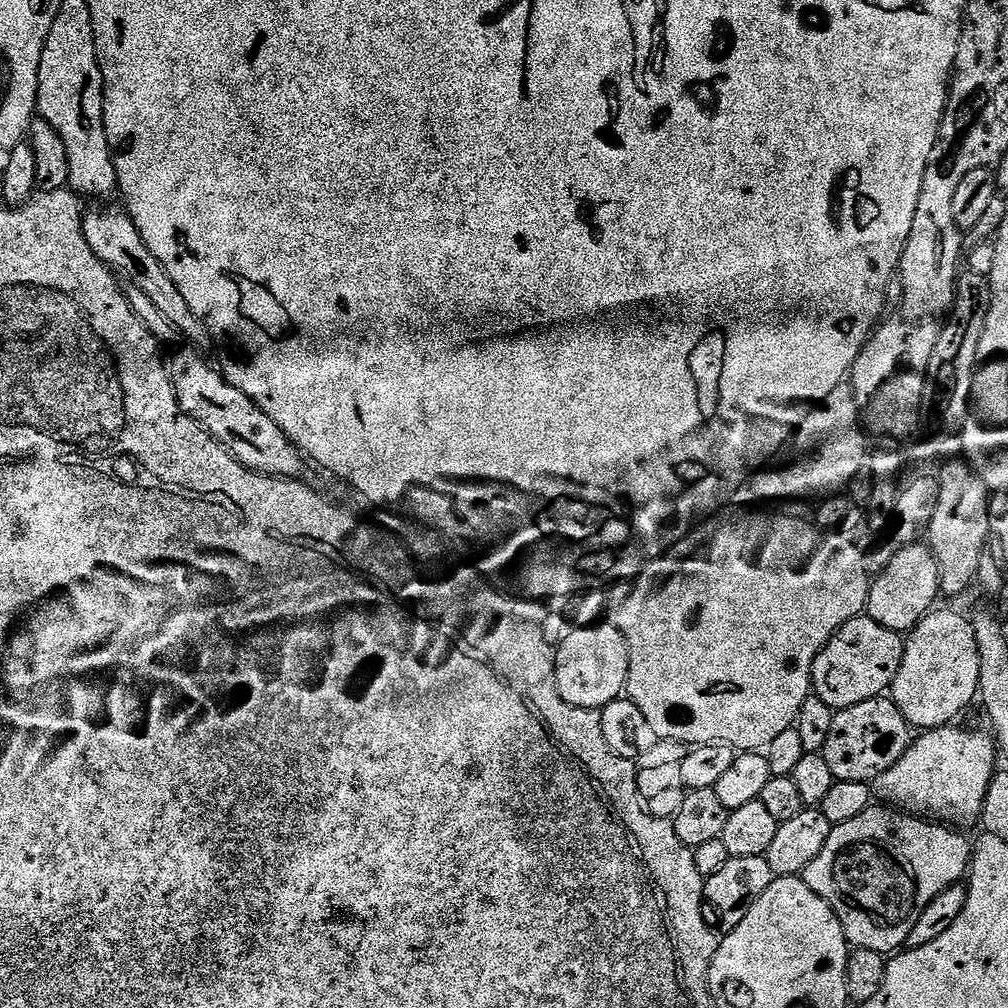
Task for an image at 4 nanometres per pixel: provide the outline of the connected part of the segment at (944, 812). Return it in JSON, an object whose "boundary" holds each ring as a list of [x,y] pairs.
{"boundary":[[[949,726],[947,728],[934,728],[925,731],[923,734],[917,735],[912,743],[908,745],[906,754],[902,754],[902,758],[898,758],[898,762],[890,770],[886,770],[886,774],[882,774],[874,781],[874,796],[881,805],[891,806],[897,810],[903,810],[911,815],[927,818],[933,822],[943,822],[948,826],[964,826],[960,824],[972,824],[981,819],[984,811],[984,803],[986,802],[986,794],[990,790],[990,782],[998,771],[998,749],[996,741],[987,731],[984,732],[967,732],[964,728],[956,728],[960,726]]]}

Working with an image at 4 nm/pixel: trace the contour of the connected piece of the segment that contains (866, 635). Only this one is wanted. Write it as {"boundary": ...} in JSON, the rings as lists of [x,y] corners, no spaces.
{"boundary":[[[867,614],[856,616],[836,631],[834,638],[830,638],[828,645],[818,654],[812,671],[813,693],[833,710],[858,706],[858,702],[885,695],[891,689],[894,678],[902,666],[904,641],[905,637],[901,633],[886,630],[886,626],[878,626],[878,622],[871,620]]]}

